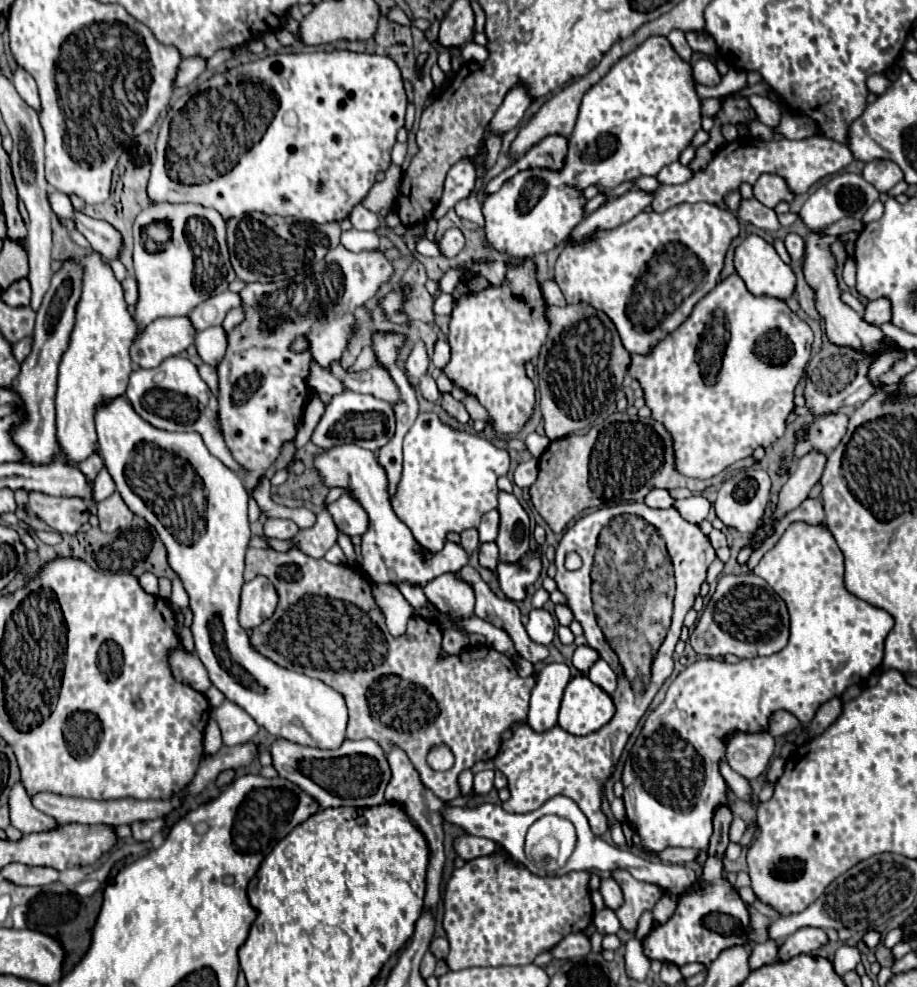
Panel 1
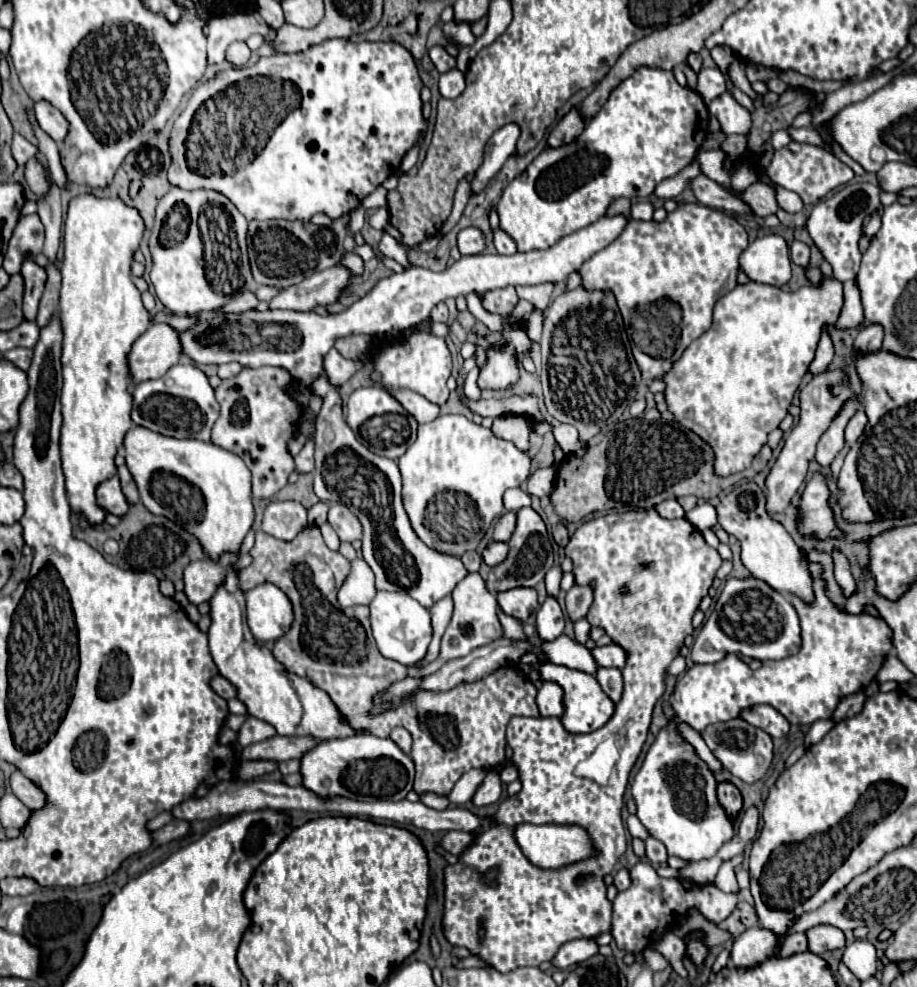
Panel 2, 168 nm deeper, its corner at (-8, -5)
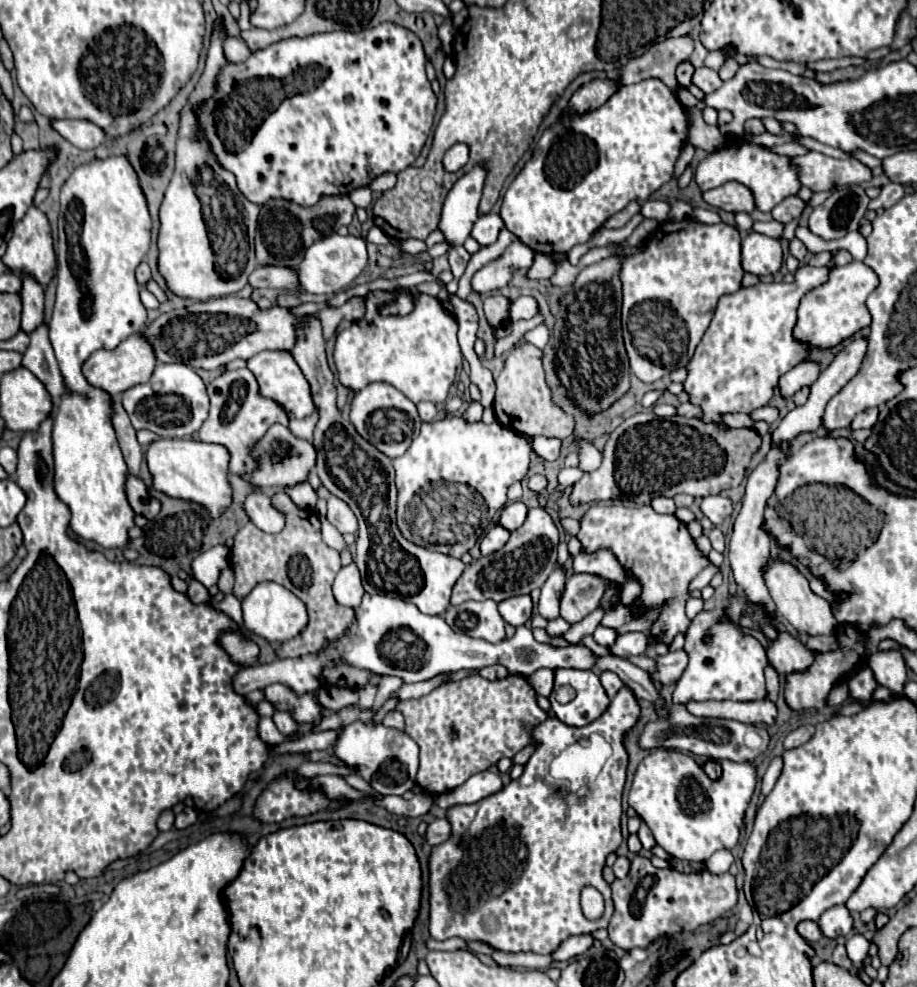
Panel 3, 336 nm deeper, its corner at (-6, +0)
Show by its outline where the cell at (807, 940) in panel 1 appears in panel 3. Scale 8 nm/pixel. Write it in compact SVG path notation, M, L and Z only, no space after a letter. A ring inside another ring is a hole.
M835 905L833 909L827 909L821 915L819 927L821 927L825 937L847 935L851 931L851 927L853 927L853 917L851 917L851 913L849 913L849 909L845 905Z

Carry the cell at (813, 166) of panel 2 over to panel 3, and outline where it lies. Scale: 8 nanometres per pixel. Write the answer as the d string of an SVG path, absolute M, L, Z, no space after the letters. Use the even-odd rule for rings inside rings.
M811 151L803 157L793 157L799 165L801 185L817 191L829 191L833 187L851 187L871 181L873 173L859 159L833 159L823 153Z

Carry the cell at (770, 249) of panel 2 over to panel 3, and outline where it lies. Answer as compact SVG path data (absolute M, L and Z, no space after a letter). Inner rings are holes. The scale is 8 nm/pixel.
M749 233L743 239L741 255L743 255L743 269L757 277L777 273L783 263L781 243L761 233Z

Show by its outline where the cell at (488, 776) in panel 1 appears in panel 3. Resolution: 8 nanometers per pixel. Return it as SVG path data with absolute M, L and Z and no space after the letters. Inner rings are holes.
M483 771L477 773L473 777L469 777L463 785L459 785L457 789L437 795L435 797L435 805L439 805L441 809L453 807L453 805L463 805L463 803L477 803L493 793L497 793L503 787L501 777L493 771Z

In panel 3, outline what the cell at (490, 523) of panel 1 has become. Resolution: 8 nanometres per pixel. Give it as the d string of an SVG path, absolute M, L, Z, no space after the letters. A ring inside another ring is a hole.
M517 501L517 503L511 503L511 505L507 505L507 507L503 509L499 523L501 523L507 531L515 531L515 529L519 529L519 527L523 525L525 517L527 517L527 507Z

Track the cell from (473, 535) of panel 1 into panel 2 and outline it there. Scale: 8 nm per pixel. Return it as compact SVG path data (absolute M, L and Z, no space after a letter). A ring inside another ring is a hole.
M469 572L455 586L455 590L451 592L451 598L453 598L455 610L453 610L453 618L451 618L451 622L449 622L443 638L441 638L439 660L435 660L433 664L429 664L423 670L423 676L429 676L435 670L439 670L439 666L443 666L443 662L449 662L449 660L459 658L459 656L467 656L471 650L475 650L479 646L485 646L487 642L493 642L495 638L499 638L503 634L501 624L497 620L497 602L495 602L495 596L487 590L485 580L481 578L479 572Z

